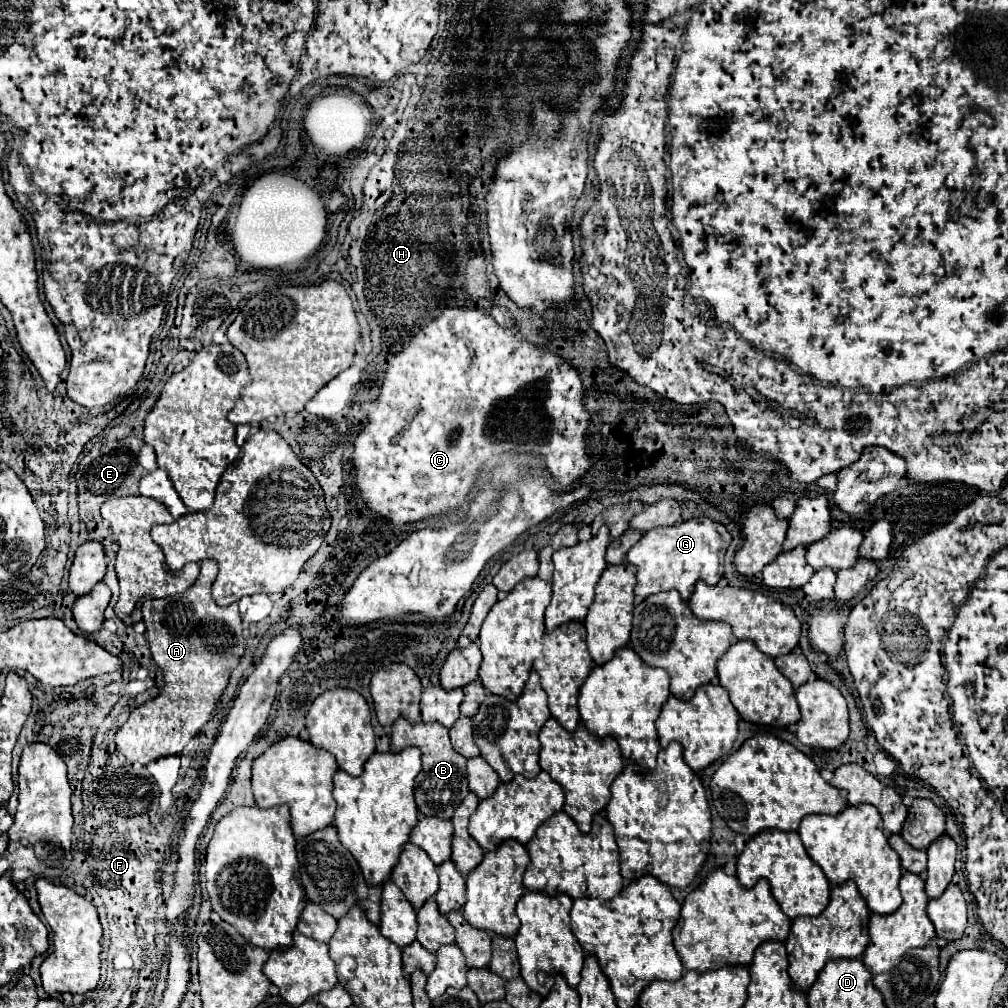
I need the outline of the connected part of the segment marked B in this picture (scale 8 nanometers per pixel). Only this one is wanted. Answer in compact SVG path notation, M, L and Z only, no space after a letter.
M398 718L392 726L392 752L400 752L406 746L418 746L422 750L422 770L416 778L414 786L414 796L416 796L416 806L420 812L426 816L442 816L446 820L452 818L454 808L464 800L468 794L468 784L466 784L466 758L460 756L448 738L448 728L436 722L408 722L406 718Z

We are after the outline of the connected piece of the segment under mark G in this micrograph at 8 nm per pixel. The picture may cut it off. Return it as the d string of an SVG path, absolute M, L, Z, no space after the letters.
M708 516L648 530L626 556L626 560L636 566L636 598L644 600L660 590L676 588L682 598L688 600L698 580L704 580L706 584L718 584L724 574L724 554L730 542L732 536L726 526Z

